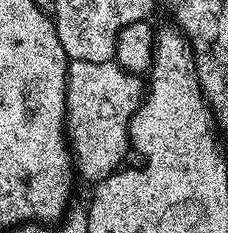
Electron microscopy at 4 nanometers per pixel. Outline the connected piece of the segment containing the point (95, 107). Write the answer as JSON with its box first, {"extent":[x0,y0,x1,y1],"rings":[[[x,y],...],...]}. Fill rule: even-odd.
{"extent":[64,60,146,185],"rings":[[[71,60],[68,84],[64,86],[64,121],[66,138],[72,152],[74,171],[89,185],[95,185],[113,171],[120,170],[130,155],[128,122],[140,108],[146,90],[139,74],[123,71],[115,61]]]}

